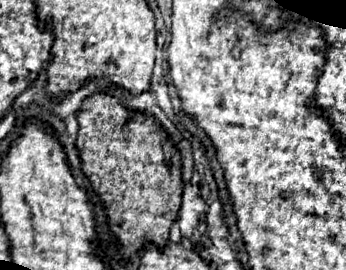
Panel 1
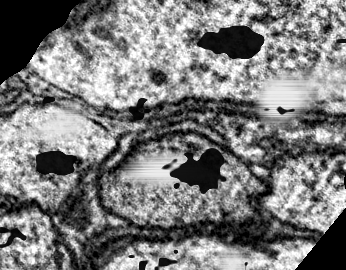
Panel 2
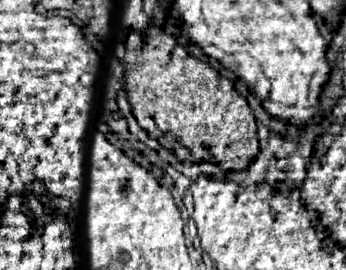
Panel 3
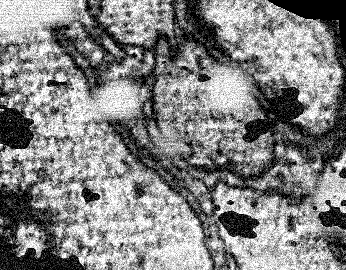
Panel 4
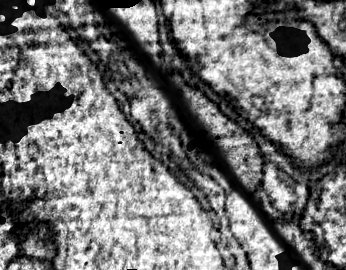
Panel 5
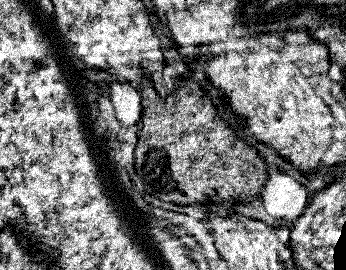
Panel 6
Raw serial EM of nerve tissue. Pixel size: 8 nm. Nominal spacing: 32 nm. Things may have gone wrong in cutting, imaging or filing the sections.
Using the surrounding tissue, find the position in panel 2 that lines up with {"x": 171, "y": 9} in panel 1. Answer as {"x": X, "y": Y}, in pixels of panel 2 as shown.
{"x": 56, "y": 86}

